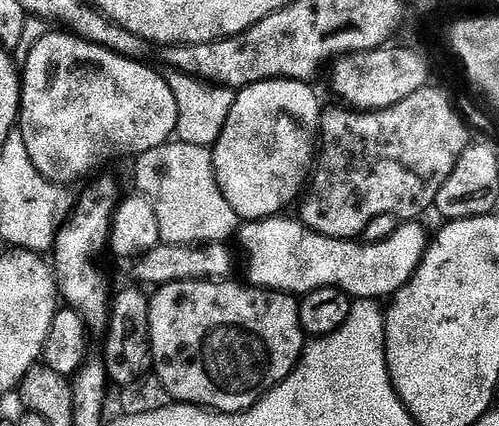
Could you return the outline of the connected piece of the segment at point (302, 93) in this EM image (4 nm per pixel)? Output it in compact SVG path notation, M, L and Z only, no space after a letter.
M271 78L245 86L235 95L232 111L212 150L216 182L305 182L318 153L322 105L306 82Z

